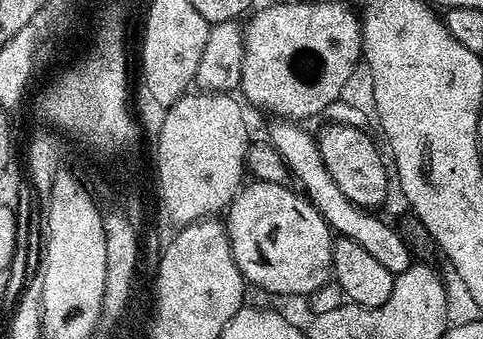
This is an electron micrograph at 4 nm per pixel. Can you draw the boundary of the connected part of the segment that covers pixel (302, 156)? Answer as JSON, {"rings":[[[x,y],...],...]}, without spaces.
{"rings":[[[277,119],[267,132],[269,144],[277,150],[279,157],[283,157],[295,183],[297,179],[296,186],[312,203],[314,209],[325,218],[330,231],[344,239],[355,241],[355,245],[363,245],[363,249],[367,249],[367,253],[371,253],[371,257],[375,257],[375,261],[379,261],[379,265],[383,265],[389,271],[398,273],[407,270],[411,264],[409,258],[411,249],[404,237],[393,223],[392,225],[384,223],[377,213],[364,207],[357,207],[347,197],[343,197],[339,185],[335,185],[335,181],[331,181],[327,173],[327,165],[323,165],[323,157],[317,148],[316,138],[312,134],[309,136],[301,127],[304,126],[292,119]]]}

